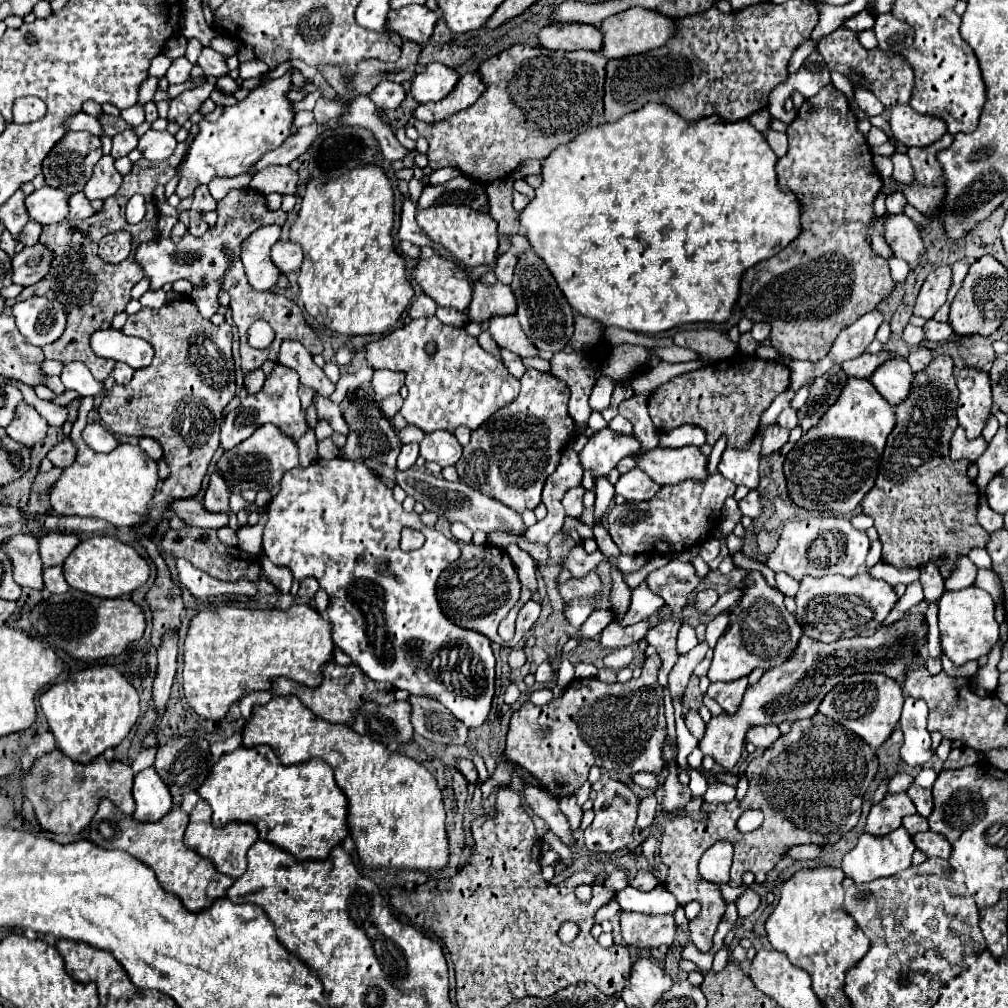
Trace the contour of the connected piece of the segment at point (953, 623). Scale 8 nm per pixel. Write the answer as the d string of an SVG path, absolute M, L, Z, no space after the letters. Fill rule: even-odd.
M974 584L964 590L946 590L938 600L938 606L942 650L954 664L960 666L968 660L978 660L980 656L990 652L994 642L998 640L998 622L994 620L994 600L988 592L980 590Z

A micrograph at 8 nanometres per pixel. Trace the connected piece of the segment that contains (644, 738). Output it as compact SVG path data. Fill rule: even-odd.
M654 654L646 658L640 678L632 678L624 684L606 684L598 678L576 678L560 698L546 706L524 702L510 718L504 750L506 758L526 768L548 792L552 782L552 794L556 798L574 794L588 780L590 766L620 774L662 770L666 718L662 700L664 690L658 684L660 666L662 660ZM542 726L550 728L546 738L536 734Z

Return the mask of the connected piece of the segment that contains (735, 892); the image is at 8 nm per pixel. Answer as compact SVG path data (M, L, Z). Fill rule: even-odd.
M742 885L740 888L732 888L732 886L720 886L720 892L722 892L722 898L724 902L736 902L736 898L742 894L748 888L747 885Z

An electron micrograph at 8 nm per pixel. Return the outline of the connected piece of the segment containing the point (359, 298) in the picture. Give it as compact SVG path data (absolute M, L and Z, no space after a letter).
M358 166L338 180L310 179L298 218L290 228L290 242L298 244L304 252L304 260L298 272L300 298L306 312L318 324L346 336L380 336L386 334L400 320L402 312L408 310L414 290L404 268L404 258L394 250L392 224L392 184L382 168Z

